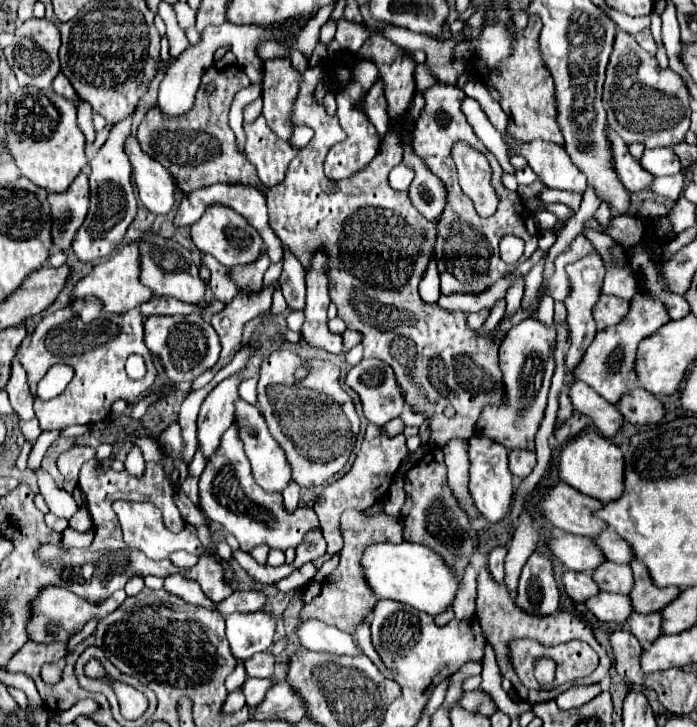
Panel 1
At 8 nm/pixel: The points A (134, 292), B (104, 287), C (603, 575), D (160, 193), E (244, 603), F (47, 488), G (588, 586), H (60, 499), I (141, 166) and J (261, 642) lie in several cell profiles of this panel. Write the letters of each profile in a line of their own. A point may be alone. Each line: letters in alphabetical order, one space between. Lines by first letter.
A B
C
D I
E
F H
G
J

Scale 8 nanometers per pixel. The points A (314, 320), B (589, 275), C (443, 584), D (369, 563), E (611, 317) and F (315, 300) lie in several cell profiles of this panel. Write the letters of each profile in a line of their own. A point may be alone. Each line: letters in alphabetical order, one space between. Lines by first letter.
A F
B
C D
E

